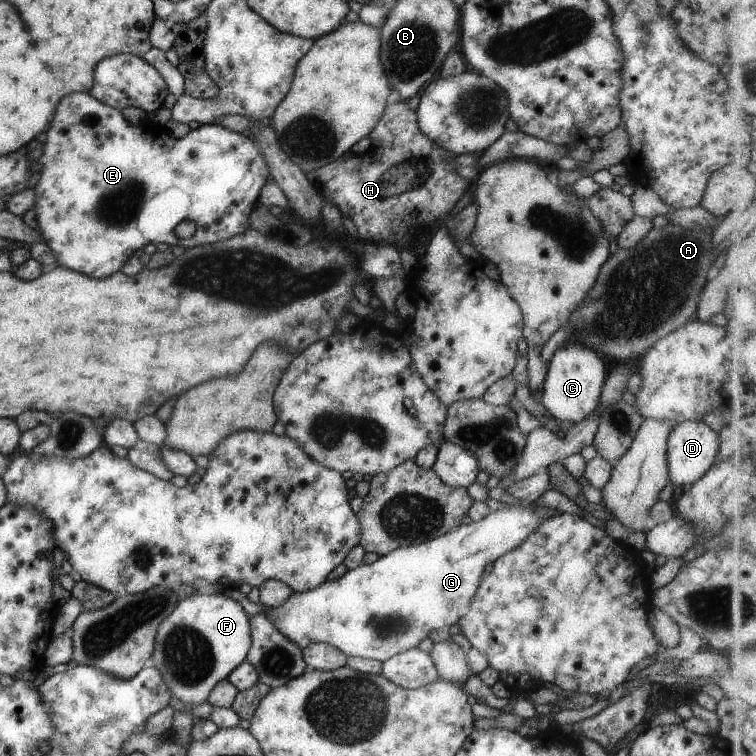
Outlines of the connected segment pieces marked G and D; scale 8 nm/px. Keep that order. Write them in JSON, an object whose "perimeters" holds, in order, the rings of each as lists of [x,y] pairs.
{"perimeters":[[[[535,502],[523,505],[504,506],[500,510],[489,512],[479,521],[460,524],[432,540],[395,548],[372,564],[349,569],[341,578],[325,581],[307,592],[291,593],[287,602],[277,608],[267,609],[259,605],[267,611],[266,618],[273,622],[273,626],[287,640],[297,644],[299,649],[311,642],[321,642],[337,648],[346,656],[374,659],[383,663],[403,650],[416,647],[432,630],[447,629],[460,620],[477,589],[485,565],[519,546],[543,520],[549,520],[560,513],[550,507],[538,506]]],[[[708,420],[701,422],[681,422],[679,426],[669,432],[665,442],[665,456],[667,456],[667,476],[669,483],[675,487],[693,484],[716,460],[718,450],[718,434],[716,422]]]]}

